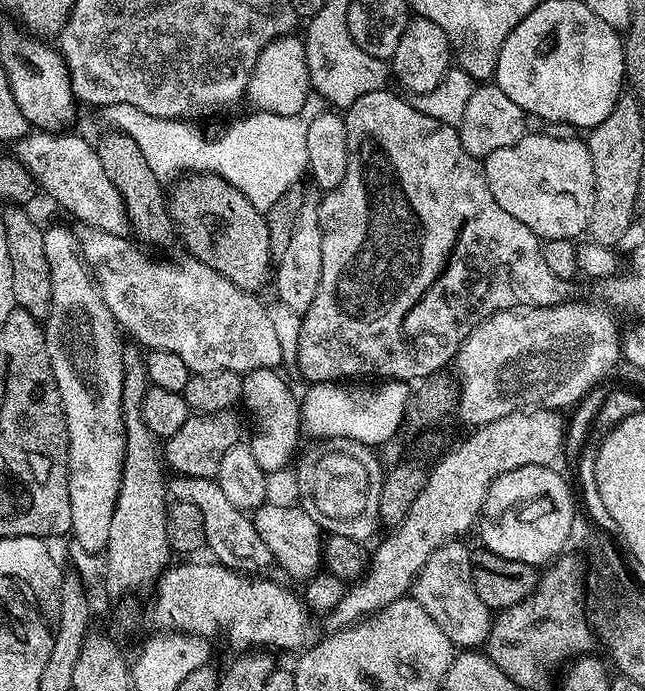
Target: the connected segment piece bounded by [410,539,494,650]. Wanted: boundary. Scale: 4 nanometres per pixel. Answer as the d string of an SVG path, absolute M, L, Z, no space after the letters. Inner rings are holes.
M459 539L448 541L430 558L422 570L416 575L416 583L412 585L411 595L442 626L442 634L450 638L450 642L460 650L476 650L487 641L492 621L493 609L482 602L476 593L476 581L474 579L474 556Z

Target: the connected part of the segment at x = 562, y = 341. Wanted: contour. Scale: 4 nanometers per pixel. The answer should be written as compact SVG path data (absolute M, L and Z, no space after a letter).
M569 298L563 304L555 304L554 306L542 306L541 308L507 308L501 312L495 312L492 316L487 316L482 323L474 330L470 330L470 334L460 344L459 350L456 352L454 359L455 379L459 383L459 407L458 415L465 420L466 423L472 424L468 426L479 426L481 424L489 424L498 418L506 418L510 414L521 410L531 410L534 408L550 408L553 410L565 410L571 404L576 404L616 363L622 360L622 336L614 325L608 321L608 316L604 312L599 312L592 304L575 304L575 299Z

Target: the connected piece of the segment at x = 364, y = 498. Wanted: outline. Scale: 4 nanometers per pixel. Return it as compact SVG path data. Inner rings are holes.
M330 436L313 444L316 444L313 448L308 448L305 452L303 449L299 453L298 463L295 465L296 492L300 495L299 507L303 508L306 514L310 514L310 518L314 518L316 525L325 533L367 542L382 528L378 502L382 498L385 469L380 468L379 458L372 453L375 451L369 445L351 440L348 436Z

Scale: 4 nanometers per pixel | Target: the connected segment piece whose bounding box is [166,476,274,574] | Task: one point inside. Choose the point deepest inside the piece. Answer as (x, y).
(229, 534)

